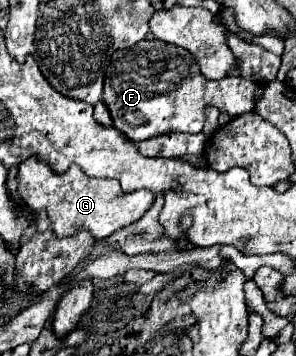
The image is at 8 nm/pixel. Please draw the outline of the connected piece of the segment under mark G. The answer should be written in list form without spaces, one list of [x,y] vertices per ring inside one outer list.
[[[30,156],[18,166],[16,182],[20,198],[28,204],[28,208],[32,208],[32,212],[46,210],[58,238],[74,236],[78,232],[90,232],[98,240],[108,238],[116,230],[140,220],[142,214],[154,204],[154,196],[150,196],[150,192],[136,190],[126,194],[122,192],[118,180],[92,178],[78,166],[70,166],[66,174],[56,174],[50,164],[36,156]]]

